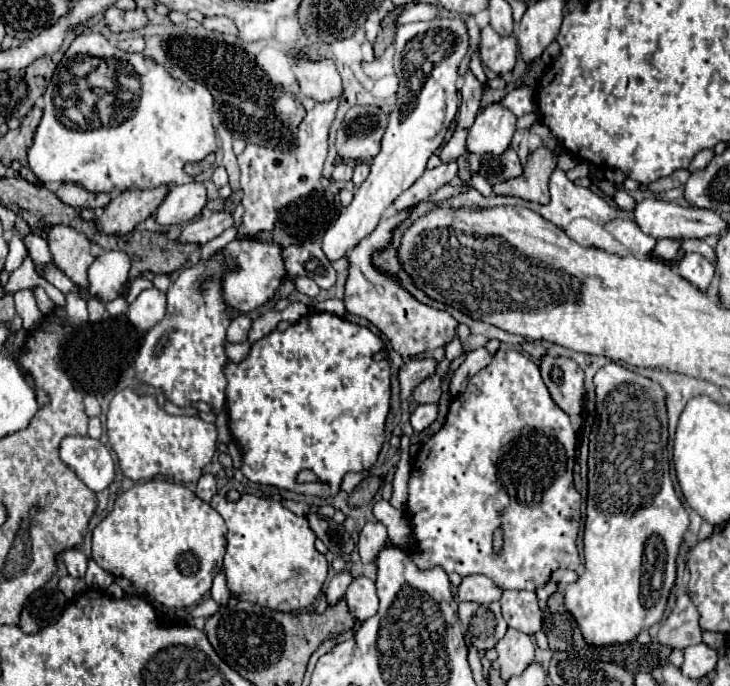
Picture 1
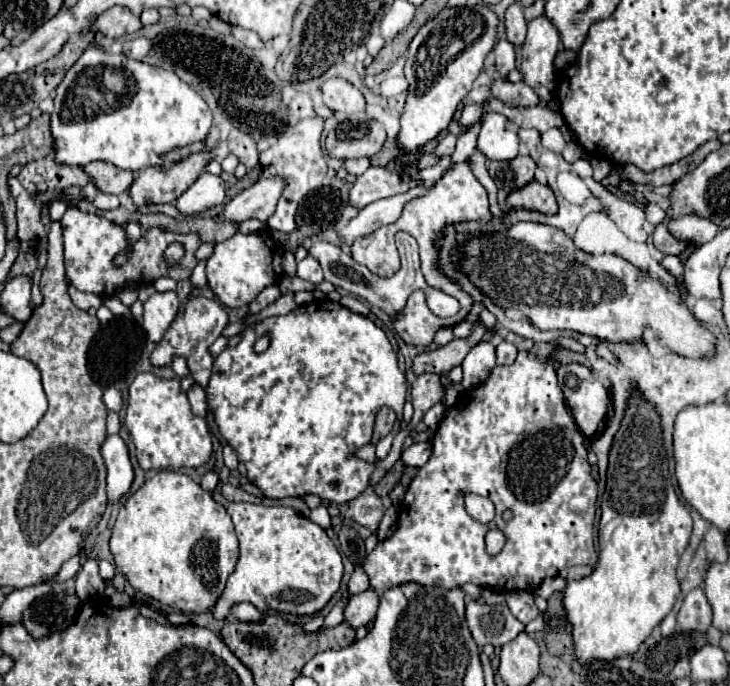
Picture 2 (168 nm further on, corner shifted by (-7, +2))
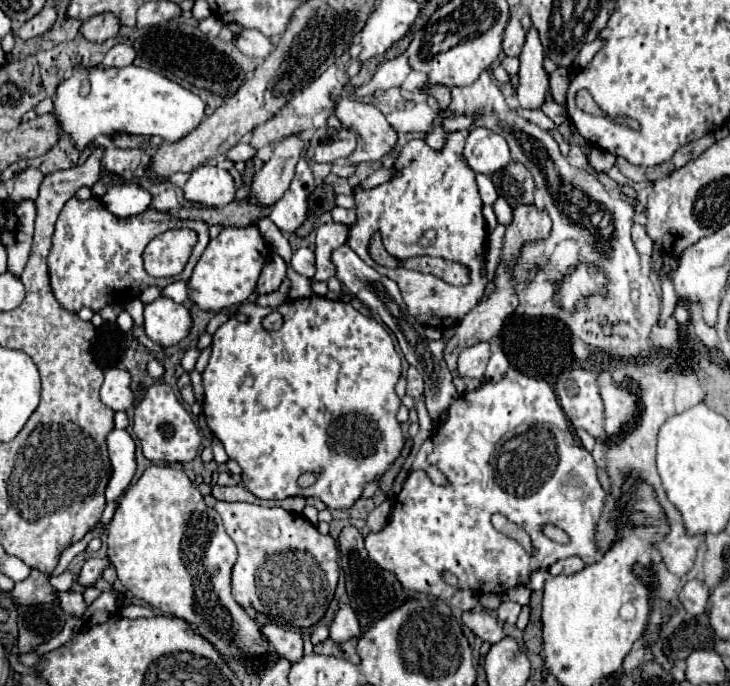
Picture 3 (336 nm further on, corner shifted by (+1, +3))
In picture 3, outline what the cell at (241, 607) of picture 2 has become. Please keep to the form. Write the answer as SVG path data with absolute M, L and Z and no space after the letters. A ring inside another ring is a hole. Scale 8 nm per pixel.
M268 622L266 626L262 626L262 634L280 658L286 658L292 664L302 660L304 642L302 642L302 636L296 630L288 630L288 628L282 628L274 622Z

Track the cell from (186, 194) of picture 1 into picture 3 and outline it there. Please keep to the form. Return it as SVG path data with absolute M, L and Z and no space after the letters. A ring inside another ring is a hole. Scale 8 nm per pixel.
M202 164L184 184L184 196L192 202L200 202L206 206L230 204L236 196L234 178L228 170Z

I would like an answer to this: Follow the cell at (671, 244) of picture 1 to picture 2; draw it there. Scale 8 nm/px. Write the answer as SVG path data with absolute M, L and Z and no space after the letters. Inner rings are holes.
M666 255L660 263L676 281L682 281L682 273L684 273L684 263L676 257L676 255Z

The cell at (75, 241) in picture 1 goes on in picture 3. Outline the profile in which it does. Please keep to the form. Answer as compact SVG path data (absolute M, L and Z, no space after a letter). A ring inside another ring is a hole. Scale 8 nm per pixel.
M72 196L62 208L52 236L52 248L48 254L50 286L58 304L72 314L76 314L84 306L92 312L100 312L108 304L128 304L138 298L148 286L164 288L172 282L188 280L198 258L206 250L208 240L208 224L204 224L202 220L178 220L168 212L160 212L152 206L142 214L118 218L104 206L100 198L92 196L88 200L78 200L76 196ZM170 228L192 228L198 232L198 242L180 276L152 278L142 266L142 250L158 232L166 232Z

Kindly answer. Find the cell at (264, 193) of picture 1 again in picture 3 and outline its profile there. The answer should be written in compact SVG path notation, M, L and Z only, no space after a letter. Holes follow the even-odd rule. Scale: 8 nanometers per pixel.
M300 158L296 166L296 176L290 184L290 188L284 192L284 196L272 206L270 220L282 230L292 234L298 226L304 224L308 214L308 198L314 190L314 176L308 168L306 158Z

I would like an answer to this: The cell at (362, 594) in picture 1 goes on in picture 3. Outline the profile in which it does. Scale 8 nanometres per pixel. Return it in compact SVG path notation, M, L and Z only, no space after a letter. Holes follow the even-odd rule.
M342 606L332 624L330 624L330 640L336 640L336 644L342 644L344 640L358 638L360 636L360 624L350 606Z

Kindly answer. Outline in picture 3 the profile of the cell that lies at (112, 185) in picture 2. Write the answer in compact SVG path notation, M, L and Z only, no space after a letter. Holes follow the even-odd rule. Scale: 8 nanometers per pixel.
M99 135L96 143L104 148L104 158L102 158L102 168L108 172L124 174L124 170L136 170L144 158L142 148L118 148L111 139Z

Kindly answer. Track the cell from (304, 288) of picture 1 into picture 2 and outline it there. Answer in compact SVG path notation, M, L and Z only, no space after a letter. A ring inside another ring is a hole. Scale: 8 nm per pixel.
M310 255L298 263L298 273L296 273L300 279L304 281L310 281L310 283L322 283L324 277L322 277L322 269L318 265L316 259L312 259Z

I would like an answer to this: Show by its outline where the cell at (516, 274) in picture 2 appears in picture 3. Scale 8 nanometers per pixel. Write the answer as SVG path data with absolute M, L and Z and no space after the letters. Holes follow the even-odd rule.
M580 264L574 268L574 272L570 276L566 276L558 284L560 306L574 310L574 304L580 300L580 296L600 292L600 290L604 290L604 284L606 284L606 276L600 270L596 270L594 266Z

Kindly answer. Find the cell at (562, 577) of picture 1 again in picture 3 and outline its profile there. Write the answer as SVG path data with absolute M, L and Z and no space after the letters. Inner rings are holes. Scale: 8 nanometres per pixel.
M570 556L570 558L564 558L560 562L556 562L554 566L550 566L550 572L556 572L556 574L576 574L584 568L584 562L582 558L578 556Z

